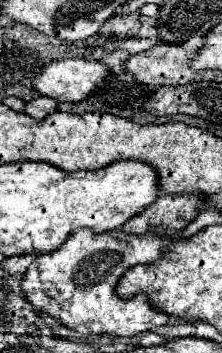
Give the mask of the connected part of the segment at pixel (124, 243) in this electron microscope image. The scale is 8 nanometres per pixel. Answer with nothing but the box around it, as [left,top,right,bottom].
[21,228,173,336]

